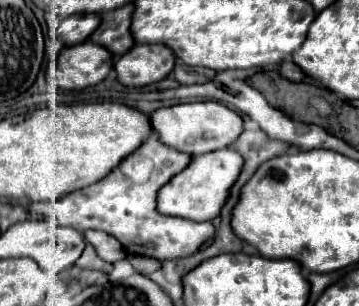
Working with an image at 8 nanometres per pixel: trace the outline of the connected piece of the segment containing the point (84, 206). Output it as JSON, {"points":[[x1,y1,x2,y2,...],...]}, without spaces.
{"points":[[151,135,143,143,143,147,139,151,135,151,135,155,151,161,151,165,153,165,149,171,149,177,145,181,137,183,121,167,117,167,115,177,113,177,115,179,113,189,109,189,109,181,105,177,105,179,97,181,95,185,89,185,85,189,79,189,75,193,61,197,59,201,45,203,45,205,37,203,37,213,41,215,45,209,45,215,49,219,53,219,57,225,73,227,79,233,85,233,87,229,105,231,105,233,113,235,115,239,119,239,131,255,145,255,145,257,165,261,165,259,177,259,177,257,187,257,187,255,195,253,205,239,215,235,213,223,193,223,183,217,163,215,157,211,157,203,155,203,159,189,171,177,175,177,179,171,183,171,183,167,187,167,193,157,163,145,157,139,157,135]]}

